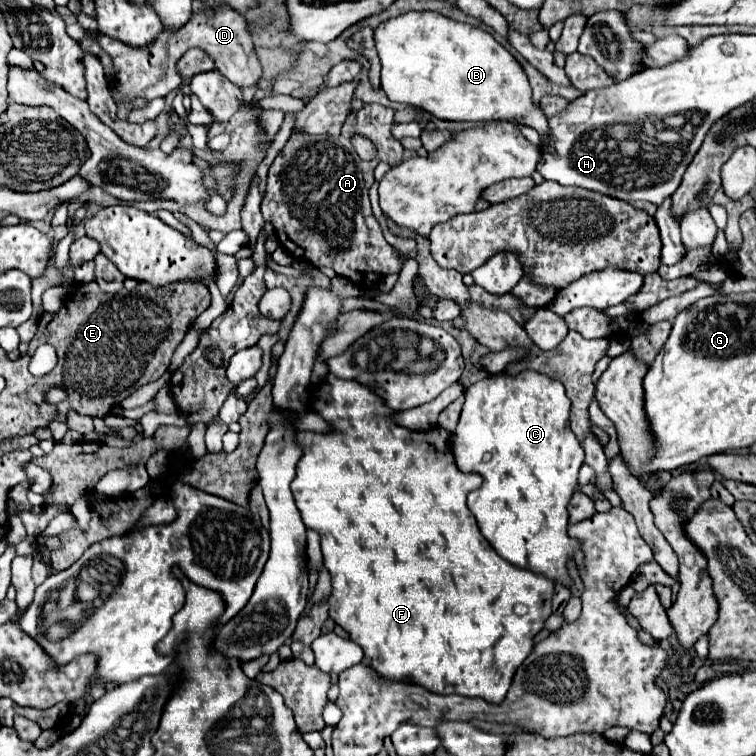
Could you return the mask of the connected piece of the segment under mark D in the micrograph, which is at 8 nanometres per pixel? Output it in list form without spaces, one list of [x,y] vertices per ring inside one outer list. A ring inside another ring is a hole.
[[[219,7],[217,11],[205,11],[201,15],[193,15],[191,21],[181,27],[179,31],[167,35],[161,33],[159,39],[155,39],[155,43],[151,43],[151,47],[147,51],[135,51],[133,47],[123,47],[119,43],[115,43],[113,39],[107,39],[103,33],[93,35],[91,31],[85,31],[79,23],[67,25],[67,35],[71,35],[75,41],[91,37],[97,39],[99,45],[107,51],[107,55],[111,55],[111,61],[115,63],[115,79],[117,83],[111,87],[111,95],[119,107],[117,115],[119,119],[127,119],[129,109],[125,107],[127,99],[135,99],[139,95],[143,95],[143,99],[153,101],[157,97],[167,97],[171,91],[175,91],[183,79],[177,71],[177,61],[193,47],[199,47],[203,51],[207,51],[211,55],[211,59],[215,61],[215,67],[219,69],[219,73],[223,73],[233,85],[245,89],[245,87],[253,87],[259,85],[259,81],[263,79],[263,71],[261,71],[261,63],[255,55],[255,45],[251,39],[251,33],[247,31],[247,21],[243,17],[239,17],[235,11],[231,11],[229,7]]]

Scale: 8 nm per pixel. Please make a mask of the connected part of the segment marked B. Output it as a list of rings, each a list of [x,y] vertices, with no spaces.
[[[405,13],[375,29],[375,43],[381,59],[381,87],[387,97],[397,103],[413,105],[431,113],[435,119],[445,121],[509,121],[515,125],[527,125],[543,133],[547,129],[547,117],[541,107],[533,103],[531,85],[521,63],[483,29],[471,27],[469,23],[459,23],[439,13]]]

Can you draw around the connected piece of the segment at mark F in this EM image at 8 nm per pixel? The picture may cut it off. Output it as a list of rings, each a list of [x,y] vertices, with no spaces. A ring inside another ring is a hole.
[[[327,375],[319,385],[319,393],[323,395],[321,397],[323,405],[313,405],[313,409],[323,419],[327,419],[331,427],[335,427],[335,431],[327,435],[303,431],[299,435],[299,441],[303,445],[303,457],[297,463],[297,477],[293,479],[293,497],[301,511],[303,523],[321,535],[323,561],[331,573],[331,587],[333,587],[329,597],[331,603],[329,617],[349,633],[351,641],[363,647],[365,659],[369,659],[367,667],[371,667],[381,679],[415,683],[437,695],[457,693],[463,697],[481,697],[487,703],[495,703],[495,705],[501,703],[511,687],[515,671],[533,651],[535,635],[545,627],[547,617],[553,613],[551,597],[553,597],[555,583],[549,581],[545,575],[507,563],[501,555],[497,555],[491,543],[483,537],[475,515],[467,507],[467,493],[471,493],[481,485],[481,477],[475,473],[461,473],[455,467],[449,431],[443,431],[441,427],[435,427],[431,431],[409,431],[405,427],[395,425],[393,419],[389,417],[393,411],[387,411],[387,407],[383,407],[383,403],[379,403],[379,399],[371,395],[371,391],[359,387],[359,383],[355,381],[343,381],[343,379],[335,379],[333,375]],[[517,605],[525,605],[525,613],[515,613]]]

